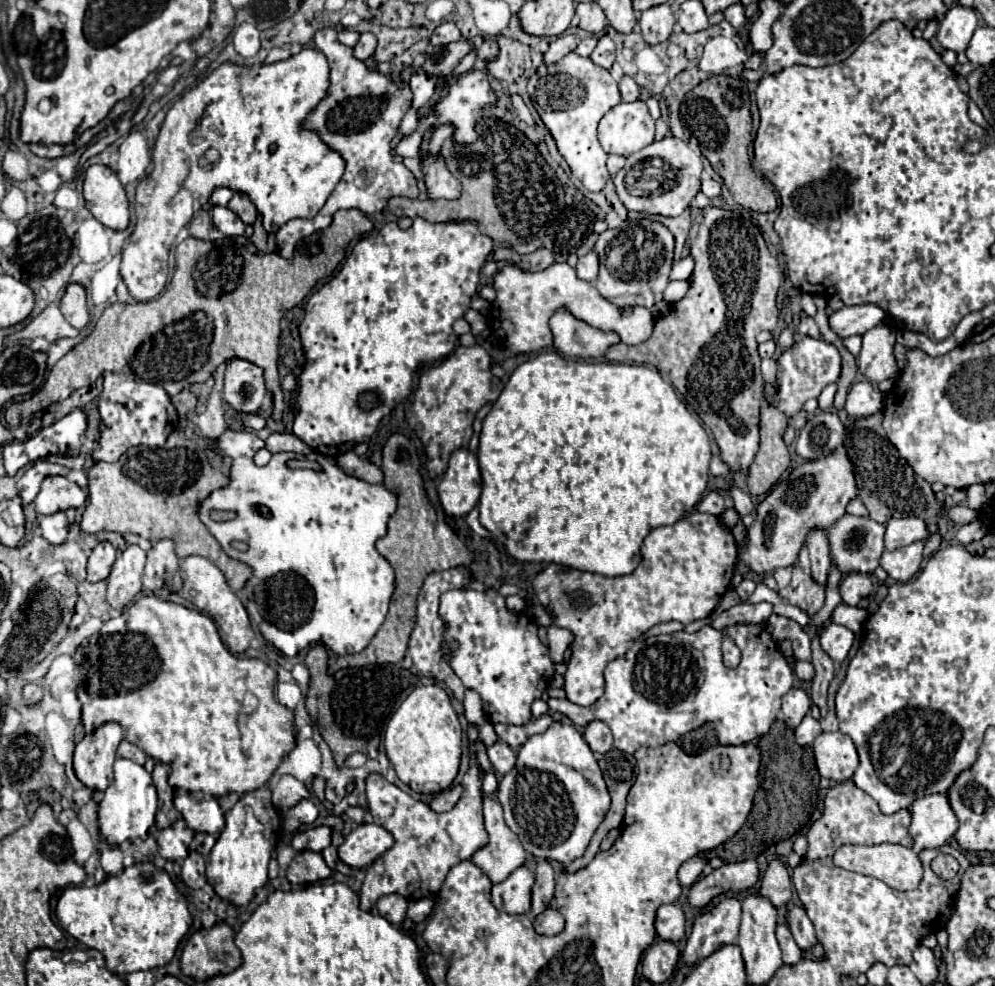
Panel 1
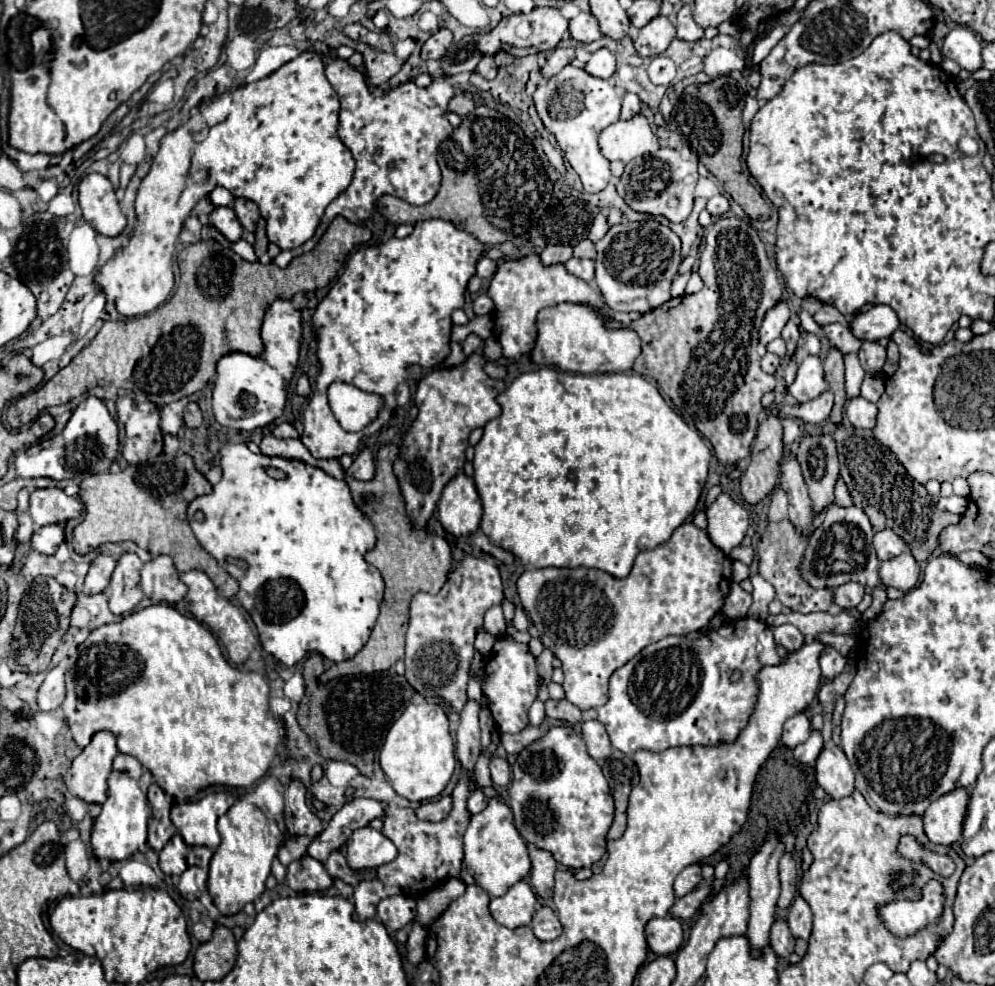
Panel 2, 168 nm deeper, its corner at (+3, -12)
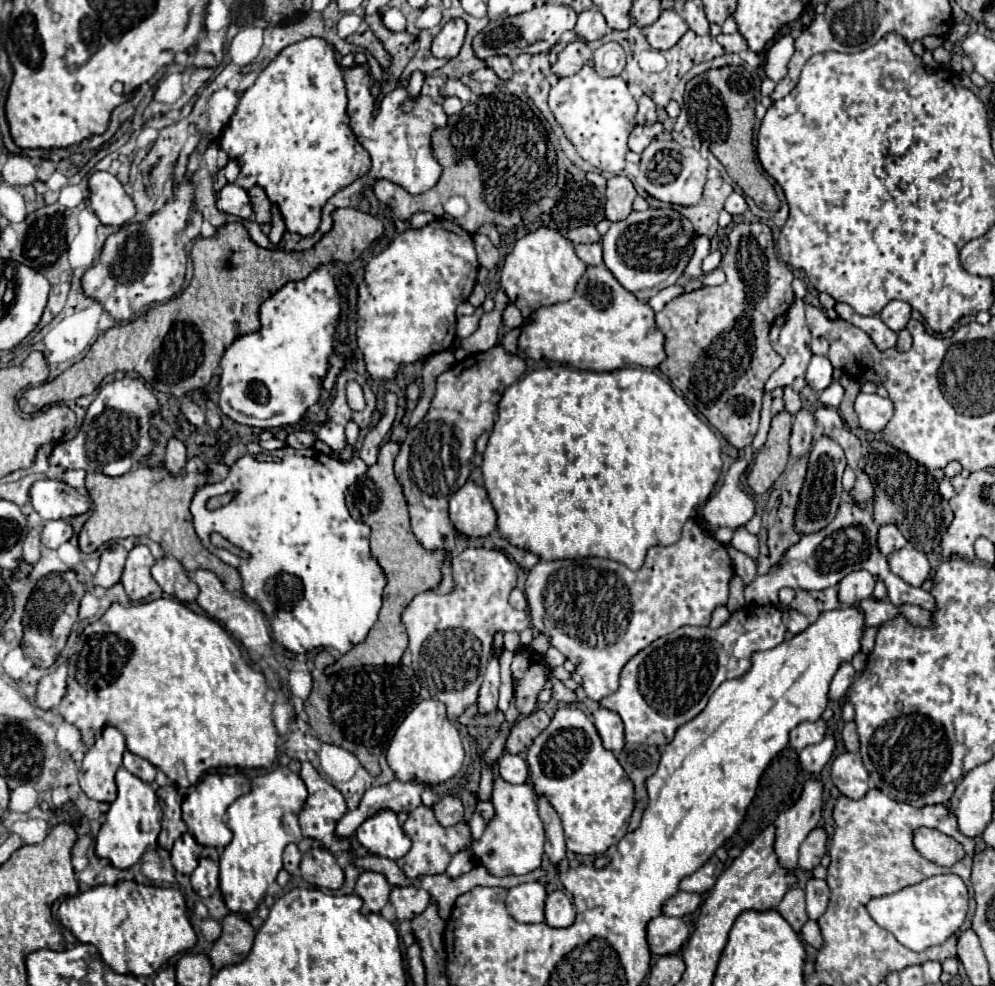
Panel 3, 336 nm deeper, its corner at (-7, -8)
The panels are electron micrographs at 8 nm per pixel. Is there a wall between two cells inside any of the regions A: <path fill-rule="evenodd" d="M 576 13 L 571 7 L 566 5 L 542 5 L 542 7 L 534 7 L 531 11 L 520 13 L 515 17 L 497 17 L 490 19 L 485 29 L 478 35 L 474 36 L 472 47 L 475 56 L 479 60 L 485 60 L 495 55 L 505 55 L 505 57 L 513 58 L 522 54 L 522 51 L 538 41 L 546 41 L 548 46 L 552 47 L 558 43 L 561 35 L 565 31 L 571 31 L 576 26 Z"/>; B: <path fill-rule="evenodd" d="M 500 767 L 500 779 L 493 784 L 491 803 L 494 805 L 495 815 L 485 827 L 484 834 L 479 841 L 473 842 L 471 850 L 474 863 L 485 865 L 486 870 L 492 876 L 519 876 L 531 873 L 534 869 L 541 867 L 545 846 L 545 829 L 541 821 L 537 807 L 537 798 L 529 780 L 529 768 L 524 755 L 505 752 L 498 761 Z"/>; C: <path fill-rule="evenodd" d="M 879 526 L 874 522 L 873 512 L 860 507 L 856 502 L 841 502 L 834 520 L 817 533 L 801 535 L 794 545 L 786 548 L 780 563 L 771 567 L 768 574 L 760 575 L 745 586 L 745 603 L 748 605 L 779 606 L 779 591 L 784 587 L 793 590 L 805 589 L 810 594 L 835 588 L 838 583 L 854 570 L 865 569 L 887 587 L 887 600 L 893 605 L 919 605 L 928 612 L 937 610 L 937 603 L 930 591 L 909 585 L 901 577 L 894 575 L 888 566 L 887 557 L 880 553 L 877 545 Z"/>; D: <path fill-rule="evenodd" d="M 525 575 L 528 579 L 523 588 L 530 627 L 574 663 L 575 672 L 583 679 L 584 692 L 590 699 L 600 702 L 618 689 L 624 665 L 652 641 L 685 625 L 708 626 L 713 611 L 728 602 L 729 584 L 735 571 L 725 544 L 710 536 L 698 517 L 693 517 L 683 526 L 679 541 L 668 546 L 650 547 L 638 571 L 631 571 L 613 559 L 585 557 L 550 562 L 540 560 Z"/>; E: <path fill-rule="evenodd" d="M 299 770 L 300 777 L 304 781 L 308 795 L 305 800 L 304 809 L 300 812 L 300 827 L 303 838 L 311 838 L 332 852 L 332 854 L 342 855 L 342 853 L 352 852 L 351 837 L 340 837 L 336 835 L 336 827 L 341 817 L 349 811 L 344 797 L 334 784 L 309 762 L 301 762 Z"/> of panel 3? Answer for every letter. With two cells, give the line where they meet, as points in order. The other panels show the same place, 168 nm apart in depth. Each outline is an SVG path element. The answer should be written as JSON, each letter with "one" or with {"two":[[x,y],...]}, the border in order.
{"A":"one","B":{"two":[[501,778],[513,783],[529,782]]},"C":"one","D":"one","E":"one"}

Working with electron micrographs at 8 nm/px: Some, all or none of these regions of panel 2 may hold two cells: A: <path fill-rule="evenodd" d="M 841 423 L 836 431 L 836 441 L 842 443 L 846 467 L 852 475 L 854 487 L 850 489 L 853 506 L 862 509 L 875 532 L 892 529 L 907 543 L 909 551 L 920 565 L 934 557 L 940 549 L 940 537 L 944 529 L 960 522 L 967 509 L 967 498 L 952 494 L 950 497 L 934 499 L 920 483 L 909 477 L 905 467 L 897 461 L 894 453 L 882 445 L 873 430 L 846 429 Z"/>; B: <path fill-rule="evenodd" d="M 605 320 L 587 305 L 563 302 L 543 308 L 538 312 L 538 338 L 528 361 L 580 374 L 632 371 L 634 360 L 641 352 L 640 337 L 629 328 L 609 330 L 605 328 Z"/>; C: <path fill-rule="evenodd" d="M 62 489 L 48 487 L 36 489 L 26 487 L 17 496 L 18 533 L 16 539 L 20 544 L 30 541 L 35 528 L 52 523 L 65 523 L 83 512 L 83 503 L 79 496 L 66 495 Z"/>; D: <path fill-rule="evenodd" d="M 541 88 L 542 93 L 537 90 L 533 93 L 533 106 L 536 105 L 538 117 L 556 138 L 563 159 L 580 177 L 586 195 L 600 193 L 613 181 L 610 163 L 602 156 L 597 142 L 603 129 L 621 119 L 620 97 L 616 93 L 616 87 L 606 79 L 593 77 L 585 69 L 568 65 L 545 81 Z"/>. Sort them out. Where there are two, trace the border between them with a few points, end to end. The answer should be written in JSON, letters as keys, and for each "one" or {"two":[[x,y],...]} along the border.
{"A":{"two":[[936,499],[934,503],[940,510],[960,516]]},"B":"one","C":{"two":[[34,491],[29,495],[28,511],[30,519],[36,526]]},"D":"one"}

